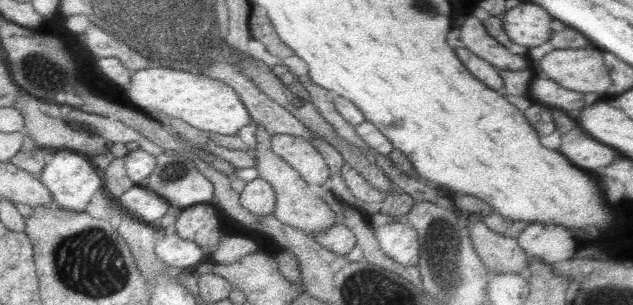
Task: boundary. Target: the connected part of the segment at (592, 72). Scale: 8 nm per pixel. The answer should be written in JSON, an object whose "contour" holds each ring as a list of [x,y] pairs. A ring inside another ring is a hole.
{"contour":[[[559,48],[545,54],[545,58],[535,64],[535,70],[565,90],[581,92],[583,96],[605,94],[611,84],[599,50]]]}

